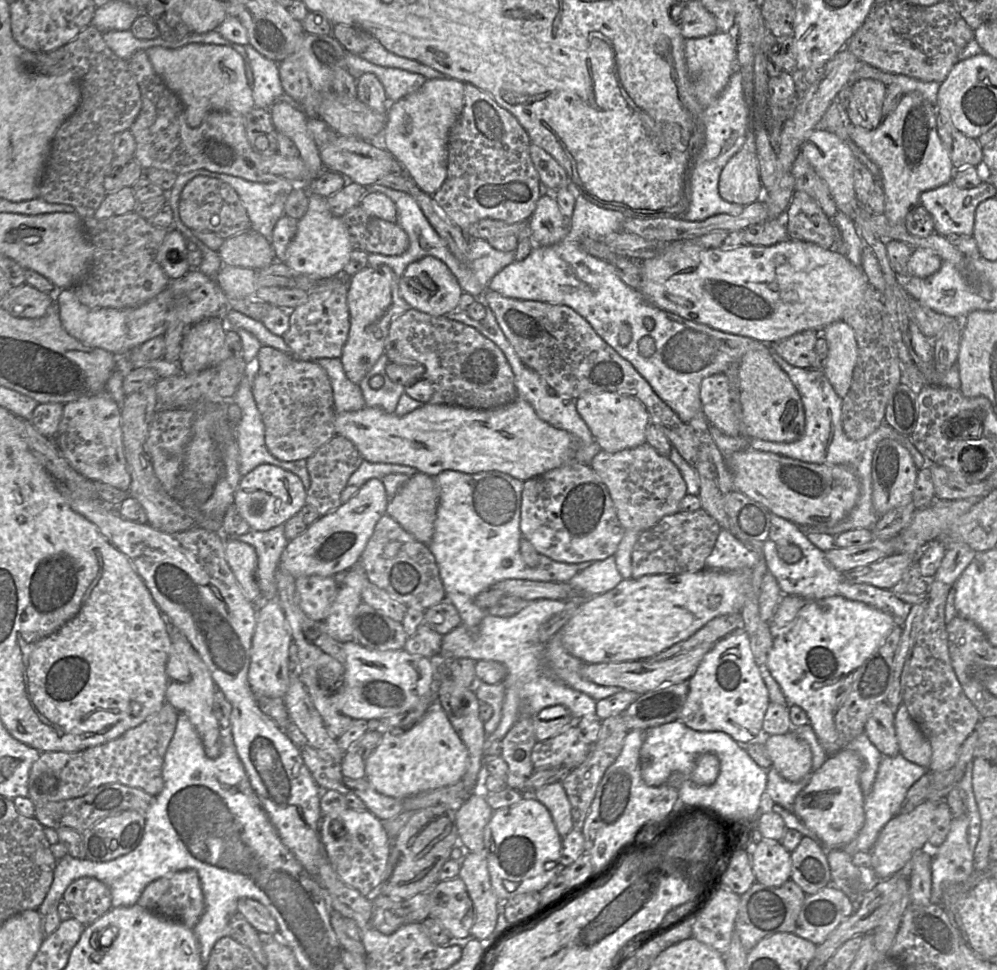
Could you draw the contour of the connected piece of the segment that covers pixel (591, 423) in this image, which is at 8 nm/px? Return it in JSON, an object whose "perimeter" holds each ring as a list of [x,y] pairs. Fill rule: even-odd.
{"perimeter":[[[619,392],[587,394],[575,399],[576,409],[602,450],[618,452],[645,443],[649,414],[636,397]]]}

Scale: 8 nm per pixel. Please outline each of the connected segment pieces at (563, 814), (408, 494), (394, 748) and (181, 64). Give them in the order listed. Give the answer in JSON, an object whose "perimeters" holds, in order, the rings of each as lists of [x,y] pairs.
{"perimeters":[[[[561,781],[545,785],[533,795],[549,810],[560,836],[563,838],[572,829],[571,804]]],[[[417,472],[390,498],[386,514],[419,542],[429,545],[434,534],[438,504],[439,488],[435,477]]],[[[435,705],[410,730],[400,735],[382,735],[381,741],[366,761],[365,777],[381,794],[394,798],[412,796],[462,780],[468,769],[469,752],[440,705]]],[[[191,43],[177,49],[154,46],[147,51],[155,72],[184,105],[190,127],[201,124],[211,111],[245,116],[254,108],[252,87],[247,84],[243,58],[225,45]]]]}

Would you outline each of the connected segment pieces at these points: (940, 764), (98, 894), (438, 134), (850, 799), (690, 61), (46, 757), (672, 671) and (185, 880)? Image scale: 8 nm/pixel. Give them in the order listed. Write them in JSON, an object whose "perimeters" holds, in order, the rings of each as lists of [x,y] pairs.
{"perimeters":[[[[965,542],[947,543],[941,565],[930,580],[927,607],[907,668],[903,703],[931,745],[932,755],[928,772],[950,769],[956,762],[962,744],[981,720],[979,712],[965,695],[952,667],[945,621],[948,593],[956,586],[961,574],[976,555],[977,552]]],[[[81,877],[72,882],[65,890],[61,901],[69,906],[73,917],[85,926],[112,908],[109,887],[93,877]]],[[[451,78],[427,79],[415,92],[391,103],[381,145],[402,165],[424,192],[433,195],[447,176],[448,137],[464,103],[464,82]]],[[[843,748],[810,774],[807,785],[795,798],[794,814],[817,835],[825,849],[841,849],[857,836],[864,824],[864,795],[859,784],[862,765],[858,753]]],[[[716,32],[705,37],[685,39],[685,58],[695,95],[705,109],[717,99],[737,69],[737,36]]],[[[168,702],[140,725],[107,743],[79,752],[42,752],[32,764],[28,797],[34,806],[84,796],[95,788],[119,783],[156,796],[163,787],[164,756],[174,735],[179,711]]],[[[704,644],[687,653],[674,656],[667,660],[642,659],[626,662],[583,663],[579,669],[582,678],[602,686],[617,686],[623,690],[633,691],[640,695],[666,686],[668,684],[688,681],[696,672],[705,654],[714,644]]],[[[186,869],[154,880],[143,890],[137,904],[159,918],[181,923],[193,930],[205,909],[198,873],[193,869]]]]}

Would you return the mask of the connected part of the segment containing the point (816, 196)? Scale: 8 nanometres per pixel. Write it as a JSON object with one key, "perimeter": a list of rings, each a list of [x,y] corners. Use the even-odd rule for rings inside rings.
{"perimeter":[[[801,153],[794,162],[792,175],[795,179],[795,191],[808,194],[817,202],[825,215],[833,219],[839,211],[828,185]]]}

